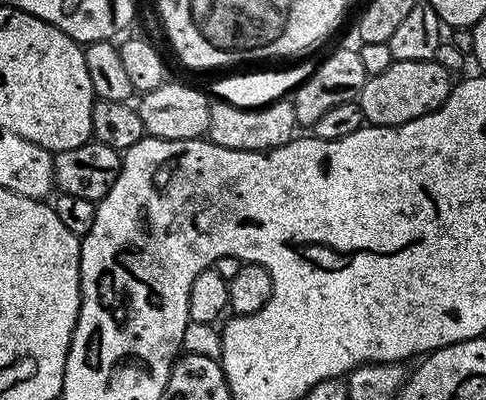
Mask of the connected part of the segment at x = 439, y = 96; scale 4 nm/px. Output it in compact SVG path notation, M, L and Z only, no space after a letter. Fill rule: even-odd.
M440 61L432 62L394 62L383 76L370 78L363 88L359 99L361 117L370 127L392 128L394 126L405 126L409 122L414 122L423 117L424 114L431 114L443 105L451 93L450 71L441 65Z

